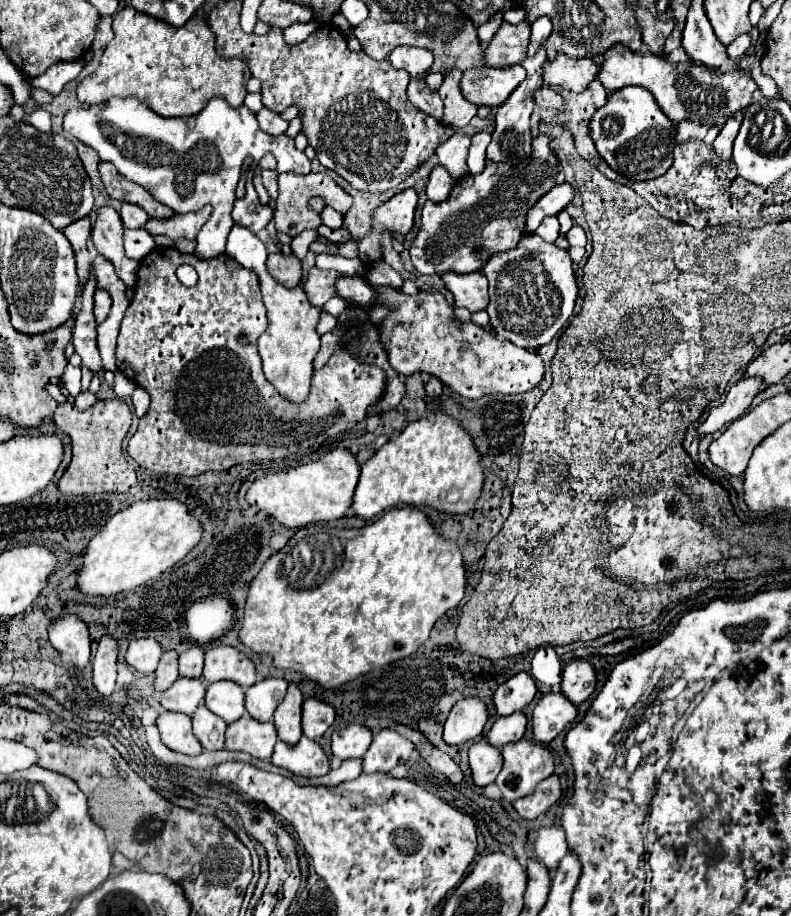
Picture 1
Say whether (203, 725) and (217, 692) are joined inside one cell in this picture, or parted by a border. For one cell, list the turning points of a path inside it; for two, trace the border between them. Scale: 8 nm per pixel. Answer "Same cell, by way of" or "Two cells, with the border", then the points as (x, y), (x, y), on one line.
Two cells, with the border (204, 703), (206, 704), (206, 707), (210, 709), (210, 711), (213, 711), (214, 713), (216, 713), (216, 715), (219, 715), (227, 724)

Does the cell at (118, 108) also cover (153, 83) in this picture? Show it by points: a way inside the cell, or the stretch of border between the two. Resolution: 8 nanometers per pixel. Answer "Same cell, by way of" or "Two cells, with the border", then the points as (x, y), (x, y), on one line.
Two cells, with the border (83, 104), (96, 106), (114, 97), (133, 97), (139, 99), (150, 109), (158, 113), (158, 115), (165, 118), (191, 117), (199, 113)

